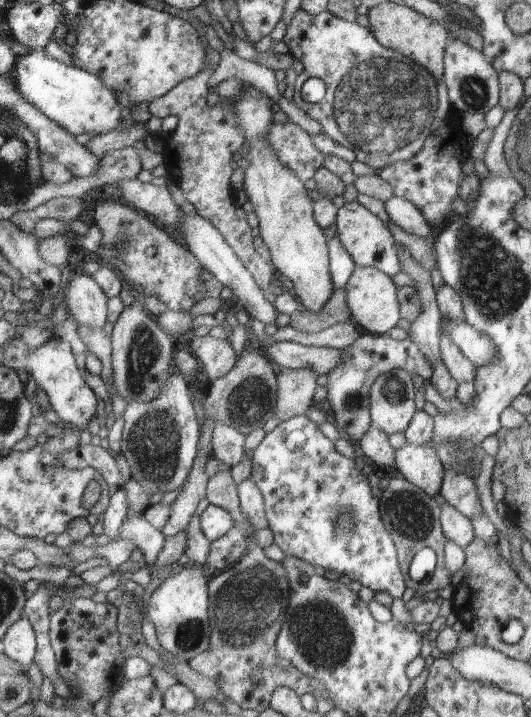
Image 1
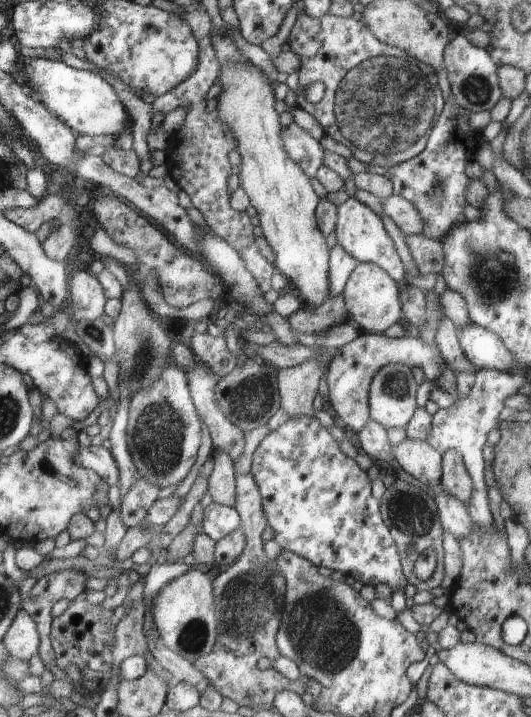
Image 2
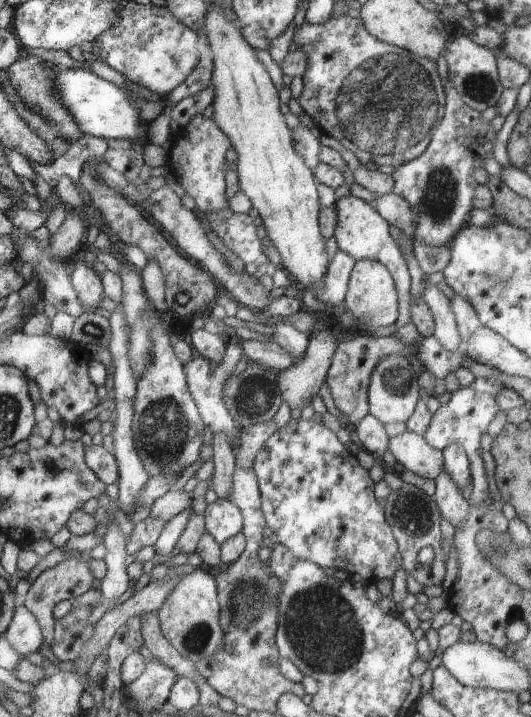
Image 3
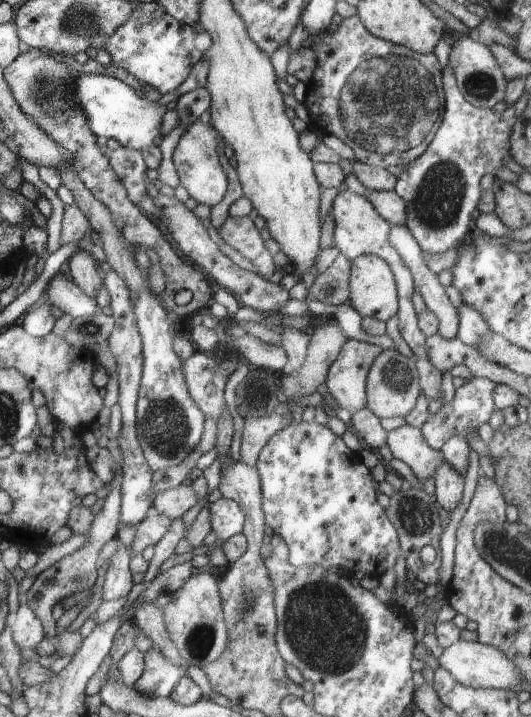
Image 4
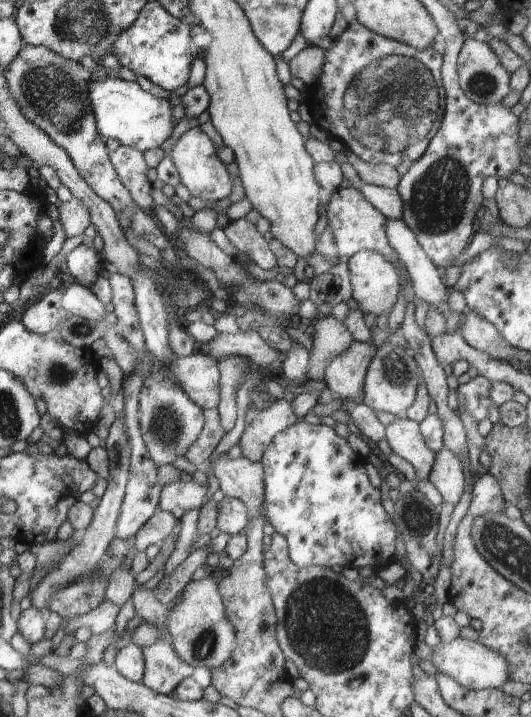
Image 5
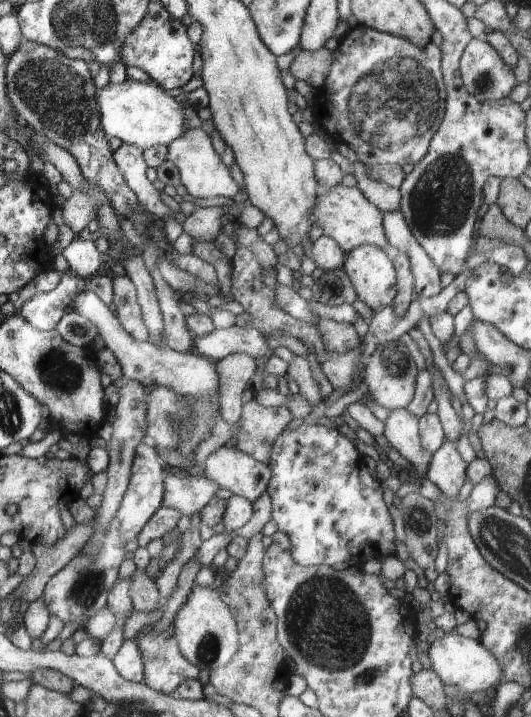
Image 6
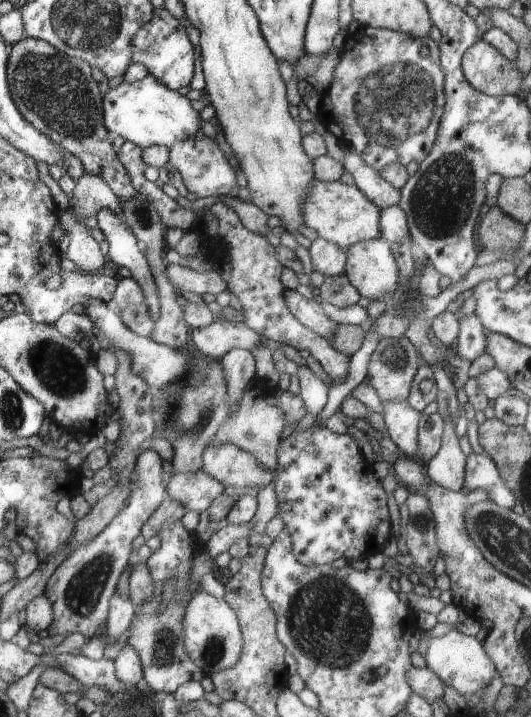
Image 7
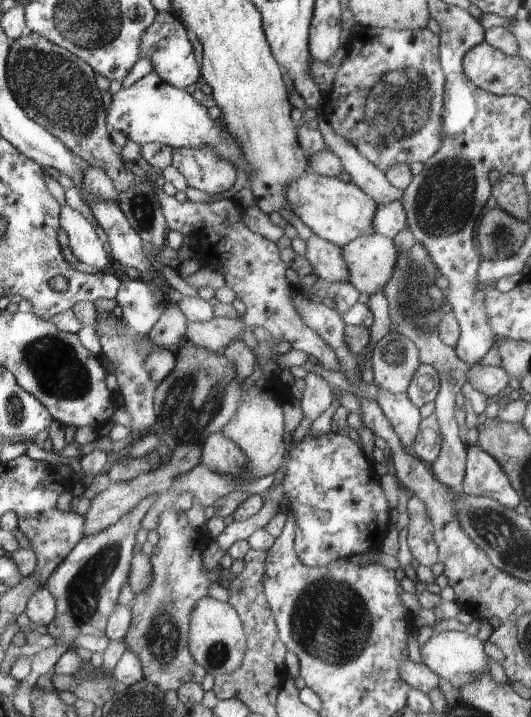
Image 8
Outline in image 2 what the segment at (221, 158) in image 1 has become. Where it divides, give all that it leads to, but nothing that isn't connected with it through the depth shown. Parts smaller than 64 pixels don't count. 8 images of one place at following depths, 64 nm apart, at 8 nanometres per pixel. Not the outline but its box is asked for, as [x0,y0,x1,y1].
[164,36,277,294]

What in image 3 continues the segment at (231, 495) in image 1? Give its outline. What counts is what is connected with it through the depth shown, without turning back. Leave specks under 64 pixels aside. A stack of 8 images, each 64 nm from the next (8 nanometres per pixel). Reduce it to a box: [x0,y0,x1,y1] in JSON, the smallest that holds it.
[209,433,236,499]

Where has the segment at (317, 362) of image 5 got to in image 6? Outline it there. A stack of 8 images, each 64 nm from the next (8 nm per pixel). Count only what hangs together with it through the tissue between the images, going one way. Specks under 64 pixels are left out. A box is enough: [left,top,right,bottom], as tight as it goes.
[316,318,361,354]

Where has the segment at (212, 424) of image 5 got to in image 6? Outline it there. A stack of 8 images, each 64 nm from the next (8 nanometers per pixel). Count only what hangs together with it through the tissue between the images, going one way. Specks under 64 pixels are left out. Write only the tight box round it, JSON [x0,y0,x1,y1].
[194,398,292,465]

